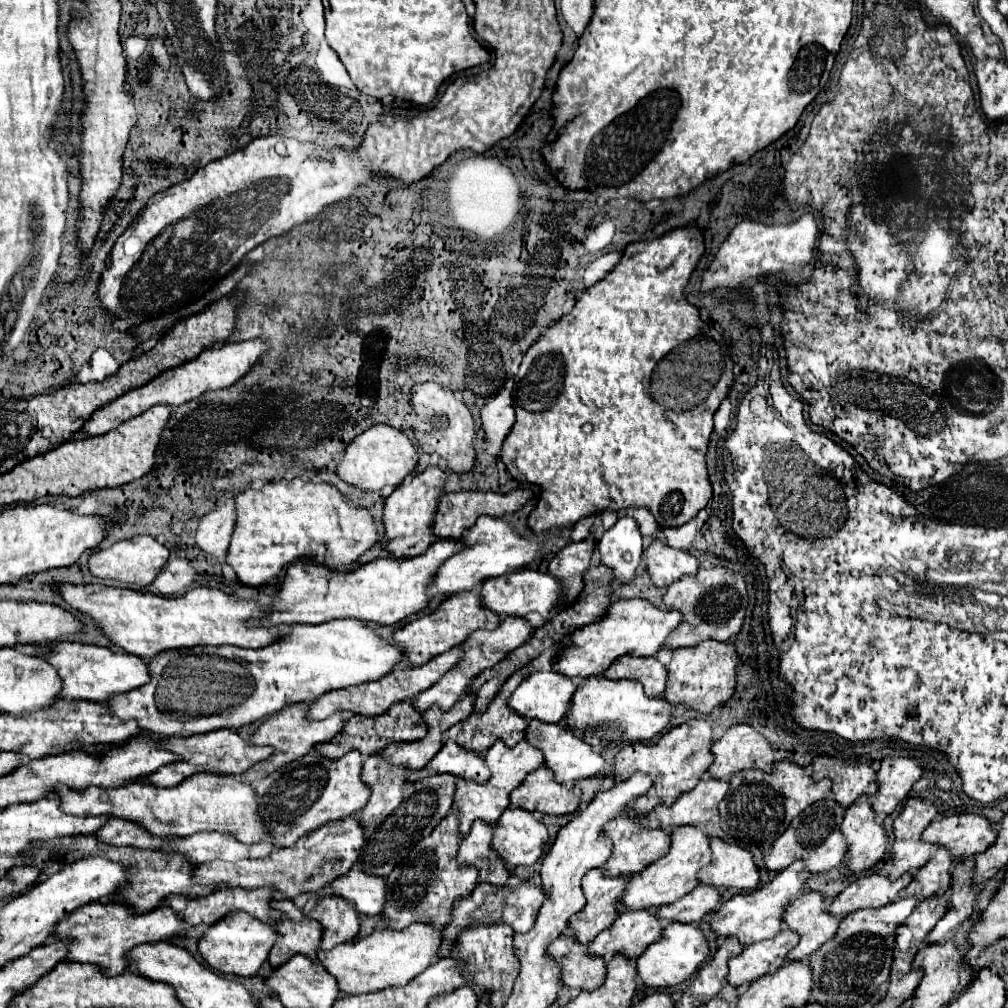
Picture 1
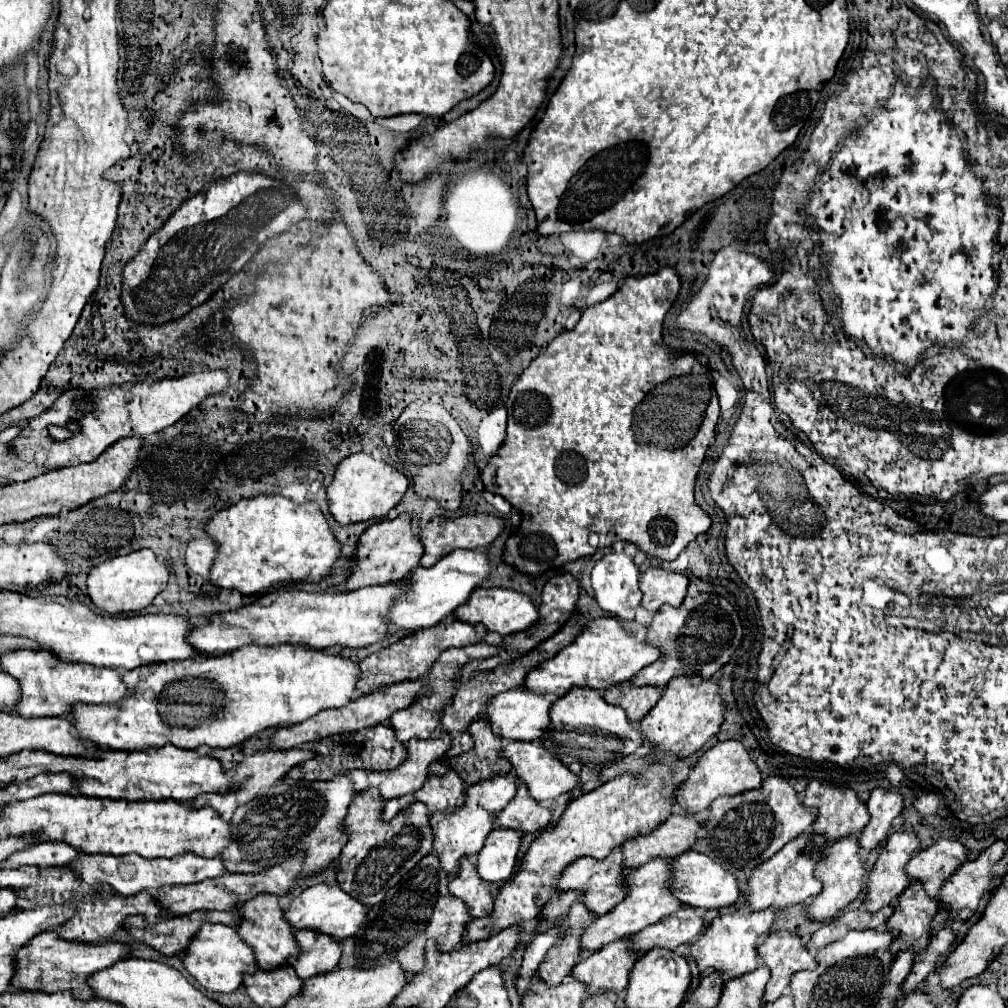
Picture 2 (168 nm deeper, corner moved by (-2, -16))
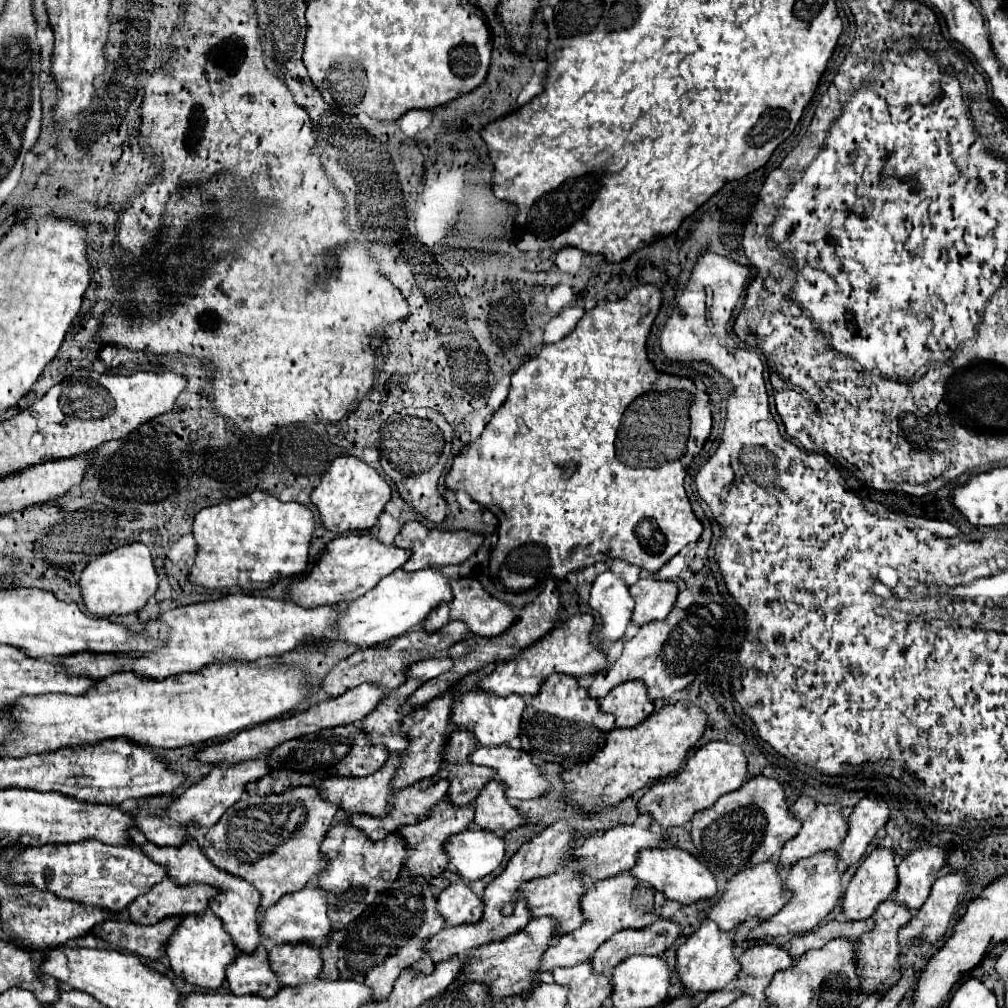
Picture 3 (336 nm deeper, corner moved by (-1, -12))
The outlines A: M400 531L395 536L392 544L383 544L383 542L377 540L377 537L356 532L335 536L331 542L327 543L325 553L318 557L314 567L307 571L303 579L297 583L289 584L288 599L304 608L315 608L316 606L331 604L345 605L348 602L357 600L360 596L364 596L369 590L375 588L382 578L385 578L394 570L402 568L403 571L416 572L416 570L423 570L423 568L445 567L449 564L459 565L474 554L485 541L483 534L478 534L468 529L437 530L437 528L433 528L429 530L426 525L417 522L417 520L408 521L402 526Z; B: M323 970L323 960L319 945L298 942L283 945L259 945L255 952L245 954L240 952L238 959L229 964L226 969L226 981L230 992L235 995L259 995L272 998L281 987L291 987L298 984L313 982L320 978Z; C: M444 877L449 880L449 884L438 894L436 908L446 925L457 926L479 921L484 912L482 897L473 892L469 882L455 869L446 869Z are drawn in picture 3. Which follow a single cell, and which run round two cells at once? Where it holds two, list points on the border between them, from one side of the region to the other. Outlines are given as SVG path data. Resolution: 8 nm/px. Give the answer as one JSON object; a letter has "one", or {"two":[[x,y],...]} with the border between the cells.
{"A":{"two":[[392,544],[405,548],[411,553],[402,567]]},"B":{"two":[[268,948],[267,957],[275,972],[277,981],[282,986]]},"C":"one"}

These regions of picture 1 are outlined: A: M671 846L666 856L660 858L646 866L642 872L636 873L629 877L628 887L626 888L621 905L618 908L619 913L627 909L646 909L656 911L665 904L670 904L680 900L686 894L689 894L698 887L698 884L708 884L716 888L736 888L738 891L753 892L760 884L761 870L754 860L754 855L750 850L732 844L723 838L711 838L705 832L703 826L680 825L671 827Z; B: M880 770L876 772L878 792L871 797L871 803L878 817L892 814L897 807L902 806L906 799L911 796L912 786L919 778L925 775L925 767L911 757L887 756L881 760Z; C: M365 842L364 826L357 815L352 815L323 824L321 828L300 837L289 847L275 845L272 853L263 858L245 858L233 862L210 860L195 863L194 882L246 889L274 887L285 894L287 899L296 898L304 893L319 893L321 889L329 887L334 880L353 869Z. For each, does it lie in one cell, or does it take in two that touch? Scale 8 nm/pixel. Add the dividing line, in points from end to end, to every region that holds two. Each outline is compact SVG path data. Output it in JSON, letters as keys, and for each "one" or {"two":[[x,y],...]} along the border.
{"A":{"two":[[711,838],[709,848],[712,859],[709,865],[698,873],[700,883]]},"B":"one","C":"one"}

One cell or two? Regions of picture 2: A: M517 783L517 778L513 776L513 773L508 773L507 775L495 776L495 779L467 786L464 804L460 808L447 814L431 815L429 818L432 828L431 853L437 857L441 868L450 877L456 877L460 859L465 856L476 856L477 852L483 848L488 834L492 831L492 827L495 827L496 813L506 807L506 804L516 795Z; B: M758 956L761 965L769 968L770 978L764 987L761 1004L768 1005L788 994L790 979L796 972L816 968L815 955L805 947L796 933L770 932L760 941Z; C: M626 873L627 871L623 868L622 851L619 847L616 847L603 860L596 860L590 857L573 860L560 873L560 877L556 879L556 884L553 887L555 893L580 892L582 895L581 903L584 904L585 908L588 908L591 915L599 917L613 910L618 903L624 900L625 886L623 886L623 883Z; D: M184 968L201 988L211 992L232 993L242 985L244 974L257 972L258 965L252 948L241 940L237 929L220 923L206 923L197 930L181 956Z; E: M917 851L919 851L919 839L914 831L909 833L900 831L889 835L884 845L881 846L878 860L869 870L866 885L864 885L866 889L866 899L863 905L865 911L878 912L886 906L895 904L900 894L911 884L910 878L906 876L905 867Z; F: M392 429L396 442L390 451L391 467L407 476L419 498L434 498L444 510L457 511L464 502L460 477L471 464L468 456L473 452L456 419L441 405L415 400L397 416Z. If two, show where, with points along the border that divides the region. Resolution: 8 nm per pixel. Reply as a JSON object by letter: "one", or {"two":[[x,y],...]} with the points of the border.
{"A":"one","B":"one","C":"one","D":"one","E":"one","F":"one"}

